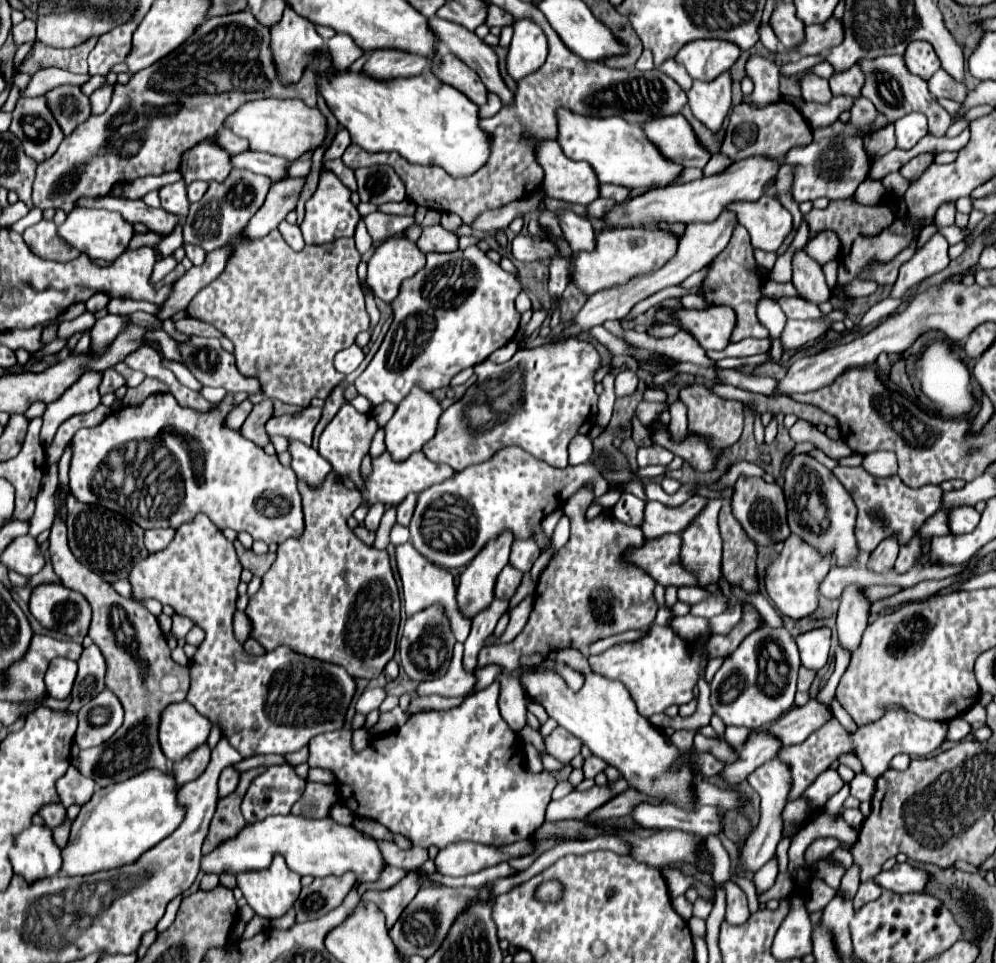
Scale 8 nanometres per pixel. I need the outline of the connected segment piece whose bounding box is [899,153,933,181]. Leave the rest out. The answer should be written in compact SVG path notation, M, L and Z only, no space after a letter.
M923 153L923 155L917 155L917 157L913 157L911 161L907 161L901 169L899 169L899 173L905 177L905 179L917 179L919 175L923 175L923 171L929 167L929 163L933 161L933 155L931 153Z

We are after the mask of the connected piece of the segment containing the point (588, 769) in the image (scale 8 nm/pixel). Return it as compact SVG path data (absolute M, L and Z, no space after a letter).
M591 755L591 757L587 757L585 759L585 763L583 763L583 775L585 777L589 777L589 779L593 779L599 771L603 771L607 767L607 763L603 763L603 759L599 759L597 755Z

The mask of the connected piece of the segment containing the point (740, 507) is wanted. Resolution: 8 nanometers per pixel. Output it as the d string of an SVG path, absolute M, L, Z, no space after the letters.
M741 477L735 483L733 515L757 545L775 545L791 535L787 527L787 505L783 499L783 489L777 483L765 483L761 477Z

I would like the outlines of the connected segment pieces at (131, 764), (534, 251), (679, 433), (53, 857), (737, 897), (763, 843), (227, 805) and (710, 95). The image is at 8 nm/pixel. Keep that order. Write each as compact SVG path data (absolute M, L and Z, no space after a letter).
M55 517L55 523L51 527L49 553L53 569L61 577L61 583L73 591L79 591L93 609L87 635L103 651L107 659L107 689L119 697L125 711L123 725L107 743L87 751L79 751L71 757L71 763L81 775L95 779L99 787L125 781L145 769L167 771L167 759L163 757L157 739L159 715L163 707L167 707L167 703L177 703L187 697L191 685L189 667L181 667L171 659L171 649L155 615L151 615L141 603L117 595L109 583L99 579L99 575L89 571L73 557L71 549L67 547L67 527L59 517Z
M517 235L511 241L511 253L517 261L537 261L541 257L551 259L555 255L555 247L549 241L539 241L539 239L531 239L525 235Z
M675 401L671 403L669 407L669 413L671 413L671 433L675 437L683 437L687 433L687 407L683 401Z
M31 825L29 831L17 835L9 861L13 873L21 875L27 883L57 875L63 863L61 851L53 843L51 829L39 825Z
M729 881L725 885L725 893L727 893L727 915L725 915L725 921L731 923L731 925L743 925L749 919L745 893L733 881Z
M775 755L773 759L769 759L767 763L763 763L763 767L757 767L751 775L749 775L749 785L759 793L761 797L761 819L759 825L755 827L753 835L749 837L749 841L745 843L743 849L743 865L751 871L761 869L773 855L777 849L777 843L783 837L783 809L787 805L787 797L791 791L791 767L787 763L783 763L779 759L779 755Z
M261 765L261 767L255 767L255 769L249 769L249 771L241 773L239 787L237 787L231 795L219 799L215 817L213 817L211 827L209 827L209 835L207 835L205 843L203 843L203 855L211 853L215 847L219 847L219 843L223 843L223 841L227 841L227 839L233 839L233 835L237 835L237 833L247 825L245 819L243 819L243 815L241 815L239 805L241 805L243 795L247 793L249 783L251 783L257 775L261 775L263 771L265 771L265 767Z
M729 73L719 75L715 81L703 83L693 81L689 89L689 107L691 113L715 135L721 131L721 125L731 109L731 77Z

